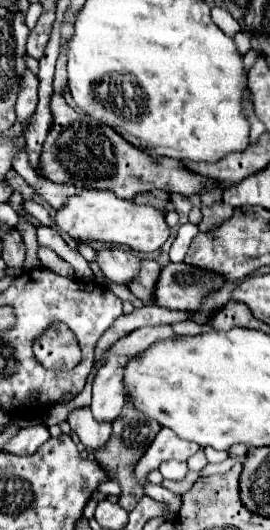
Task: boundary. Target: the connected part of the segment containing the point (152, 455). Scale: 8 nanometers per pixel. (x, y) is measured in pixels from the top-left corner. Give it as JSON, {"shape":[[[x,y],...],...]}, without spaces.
{"shape":[[[162,428],[158,432],[158,436],[154,438],[154,442],[144,452],[144,456],[140,458],[140,462],[136,464],[136,468],[134,468],[136,480],[140,482],[140,486],[146,486],[148,484],[146,476],[152,470],[158,470],[158,466],[162,462],[166,462],[166,460],[188,460],[198,450],[200,450],[198,444],[188,442],[188,440],[182,440],[172,430]]]}

